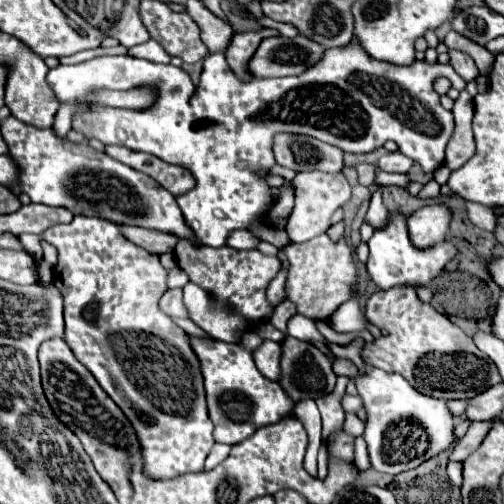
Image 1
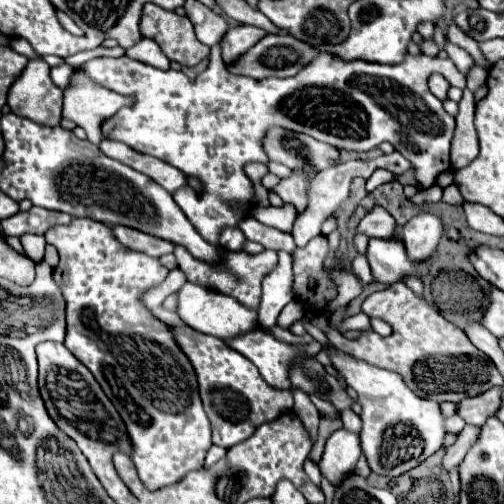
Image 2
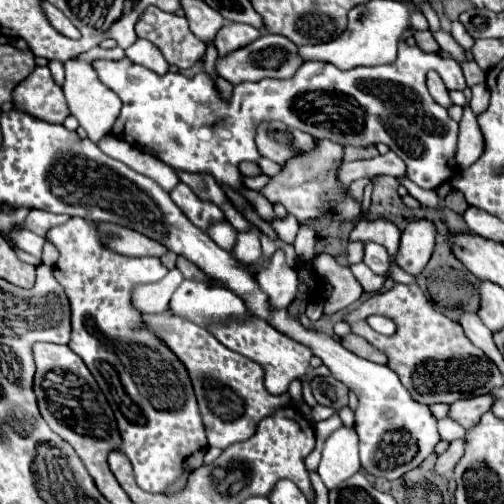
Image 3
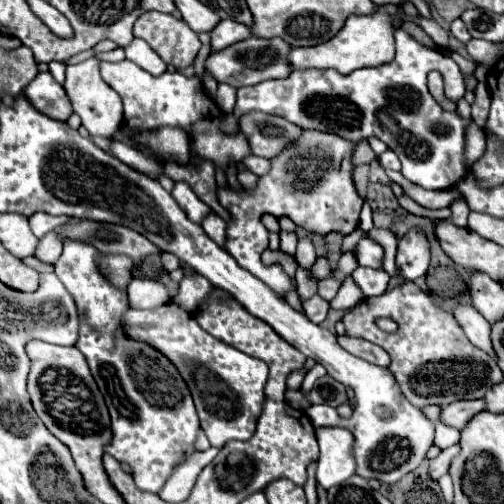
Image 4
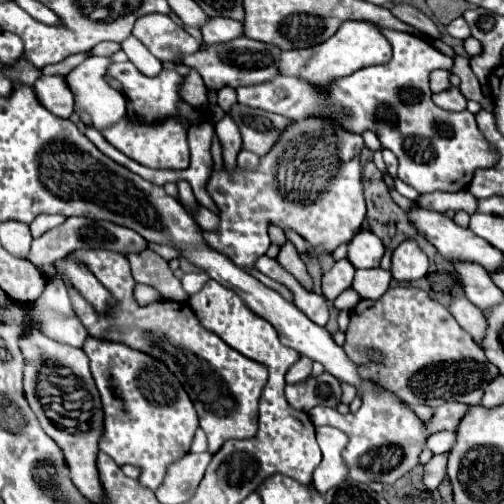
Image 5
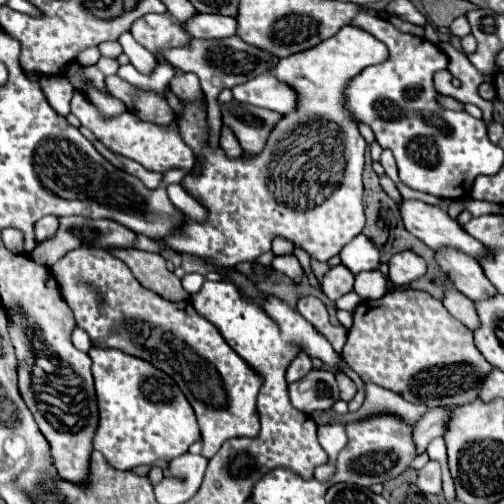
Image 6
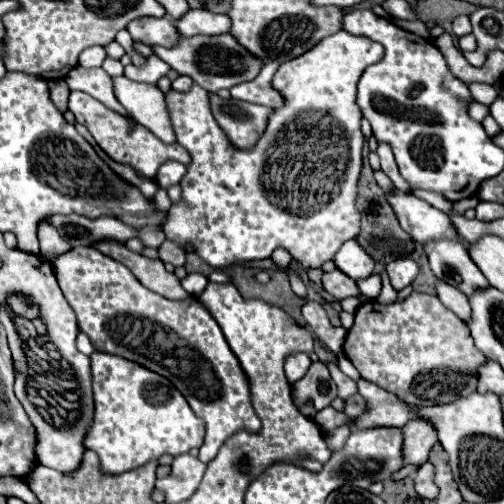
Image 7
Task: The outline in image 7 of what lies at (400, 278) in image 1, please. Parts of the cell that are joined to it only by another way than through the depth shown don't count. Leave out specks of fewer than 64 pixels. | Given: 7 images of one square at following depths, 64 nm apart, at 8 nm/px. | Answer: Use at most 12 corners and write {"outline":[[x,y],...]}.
{"outline":[[348,240],[334,256],[336,268],[354,280],[374,272],[374,260]]}

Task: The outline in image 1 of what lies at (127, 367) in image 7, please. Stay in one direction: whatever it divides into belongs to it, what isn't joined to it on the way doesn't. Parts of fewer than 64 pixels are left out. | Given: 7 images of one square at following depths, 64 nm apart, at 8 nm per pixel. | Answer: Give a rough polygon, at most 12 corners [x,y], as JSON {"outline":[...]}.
{"outline":[[74,216],[64,340],[132,422],[150,478],[214,446],[160,256]]}

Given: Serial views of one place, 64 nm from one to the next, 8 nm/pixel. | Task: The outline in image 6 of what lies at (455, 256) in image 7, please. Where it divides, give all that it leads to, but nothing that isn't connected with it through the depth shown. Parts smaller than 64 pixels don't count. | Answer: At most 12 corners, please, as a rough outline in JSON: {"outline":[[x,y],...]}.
{"outline":[[436,252],[446,278],[472,302],[498,294],[476,258]]}

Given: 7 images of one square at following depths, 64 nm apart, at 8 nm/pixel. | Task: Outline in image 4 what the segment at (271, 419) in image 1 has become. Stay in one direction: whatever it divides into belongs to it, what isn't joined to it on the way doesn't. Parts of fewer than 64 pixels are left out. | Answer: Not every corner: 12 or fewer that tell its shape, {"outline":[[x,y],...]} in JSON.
{"outline":[[172,302],[128,336],[176,364],[212,446],[252,438],[268,366]]}

